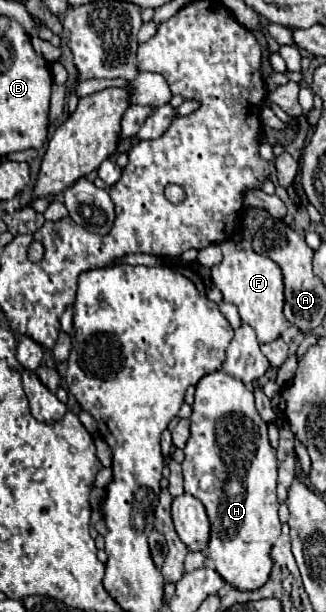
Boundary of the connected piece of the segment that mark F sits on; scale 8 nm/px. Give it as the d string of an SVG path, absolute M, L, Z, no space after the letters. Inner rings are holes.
M223 242L223 262L211 268L211 280L221 290L223 300L237 306L243 322L253 326L257 340L271 342L289 326L283 318L283 276L281 268L269 258L253 250L237 250L233 242Z

